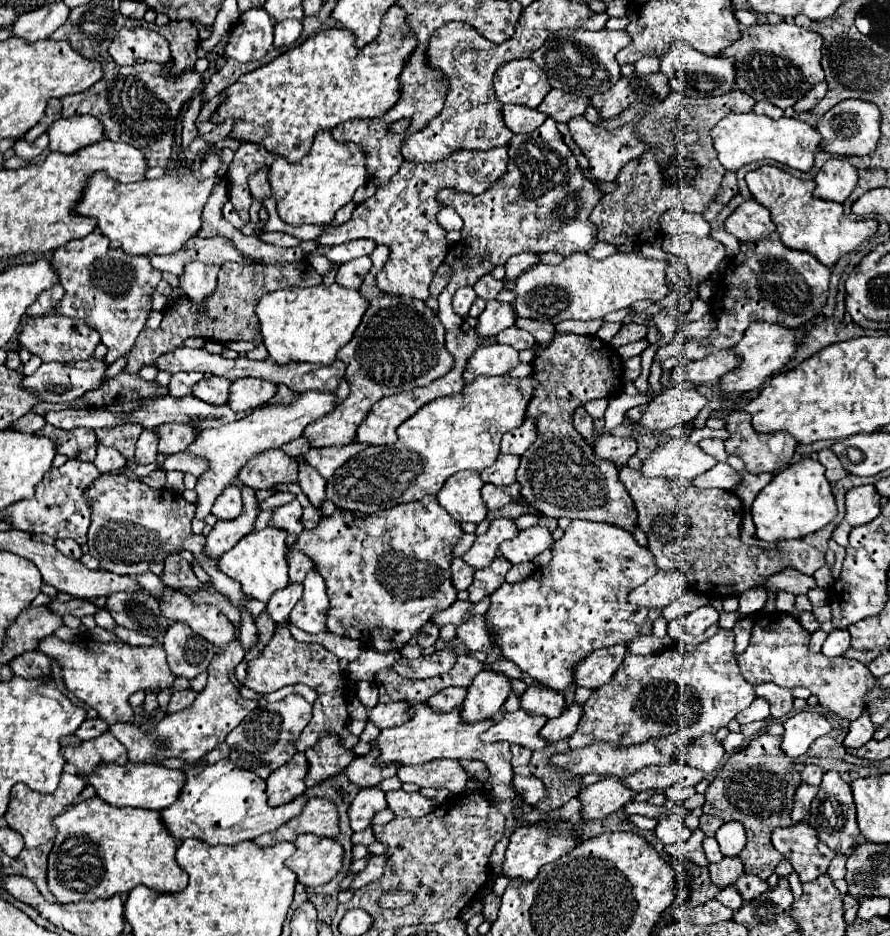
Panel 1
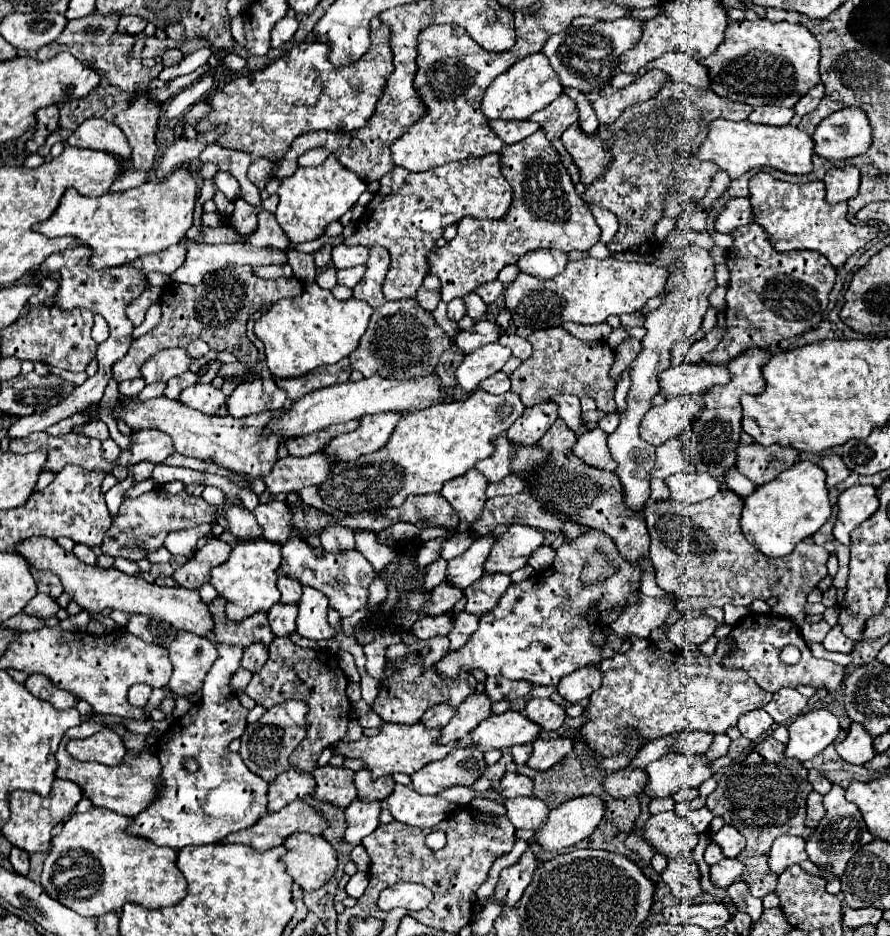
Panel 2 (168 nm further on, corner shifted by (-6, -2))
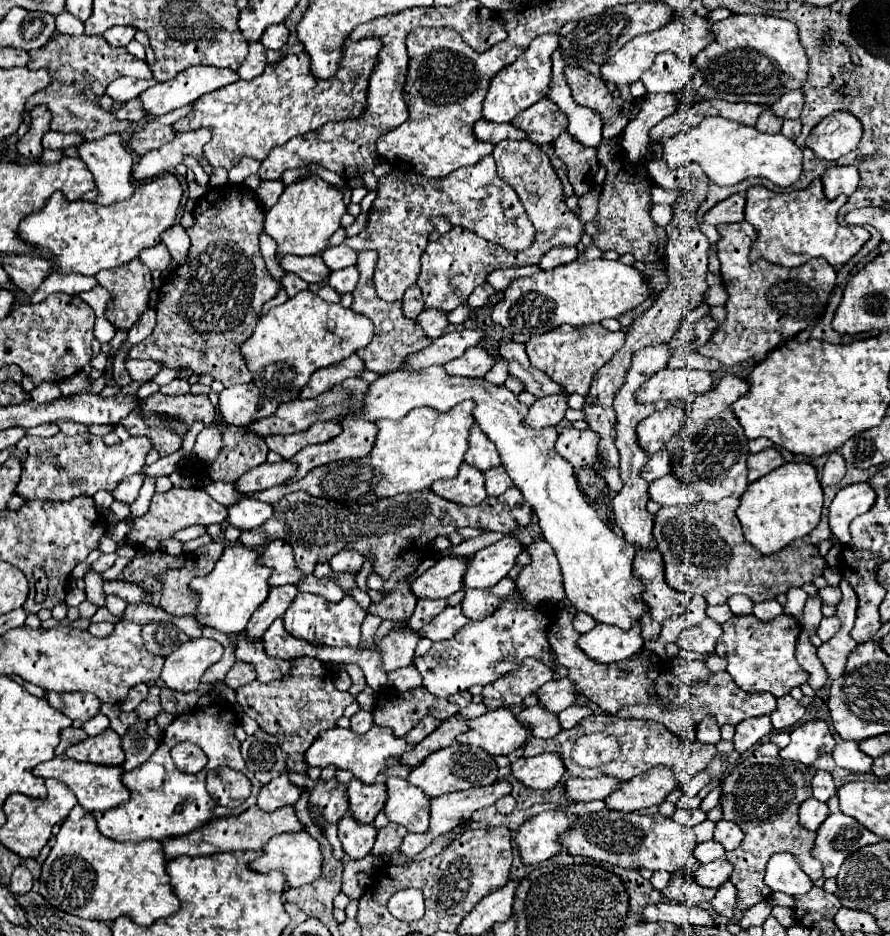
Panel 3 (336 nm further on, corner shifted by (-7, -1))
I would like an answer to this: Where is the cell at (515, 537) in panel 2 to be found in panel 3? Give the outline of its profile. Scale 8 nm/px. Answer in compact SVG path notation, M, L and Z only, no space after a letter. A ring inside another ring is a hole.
M504 536L496 544L490 544L470 556L462 584L466 588L492 588L514 566L516 556L522 552L522 544L516 538Z

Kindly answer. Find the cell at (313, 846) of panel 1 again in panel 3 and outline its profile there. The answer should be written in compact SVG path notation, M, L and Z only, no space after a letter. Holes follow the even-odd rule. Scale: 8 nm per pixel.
M302 830L302 832L288 832L270 838L268 844L262 848L262 856L252 860L252 870L260 874L278 870L284 874L288 886L304 886L320 876L320 862L322 862L322 854L318 842L308 832Z

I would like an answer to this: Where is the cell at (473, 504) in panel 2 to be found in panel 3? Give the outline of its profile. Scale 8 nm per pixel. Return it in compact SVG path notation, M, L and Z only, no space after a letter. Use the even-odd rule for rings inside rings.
M464 462L452 480L436 480L432 492L462 506L474 506L486 498L484 476L480 470Z

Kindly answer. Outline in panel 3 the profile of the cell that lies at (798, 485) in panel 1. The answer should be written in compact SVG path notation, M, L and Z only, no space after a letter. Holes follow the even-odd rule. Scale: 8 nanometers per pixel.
M788 462L748 486L740 496L736 516L744 528L746 540L762 554L772 554L792 540L808 536L820 522L822 506L824 496L816 470L806 462Z

